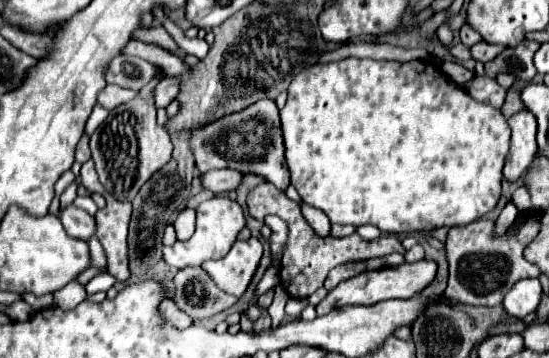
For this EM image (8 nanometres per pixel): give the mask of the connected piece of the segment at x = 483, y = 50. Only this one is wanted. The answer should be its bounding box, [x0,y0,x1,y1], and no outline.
[471,41,507,63]

